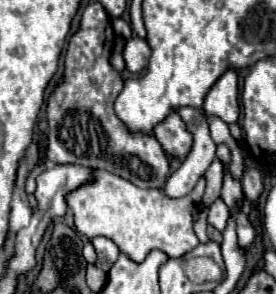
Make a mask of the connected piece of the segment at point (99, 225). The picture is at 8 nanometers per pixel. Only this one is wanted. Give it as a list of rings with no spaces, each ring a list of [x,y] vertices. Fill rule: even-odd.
[[[93,171],[93,183],[77,187],[65,201],[75,217],[75,227],[87,239],[97,235],[109,237],[133,261],[143,261],[151,249],[161,249],[169,257],[181,257],[199,245],[193,231],[193,209],[205,193],[205,177],[183,199],[169,199],[159,189],[141,189],[127,179],[107,171]]]

